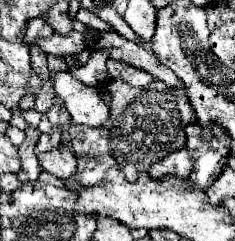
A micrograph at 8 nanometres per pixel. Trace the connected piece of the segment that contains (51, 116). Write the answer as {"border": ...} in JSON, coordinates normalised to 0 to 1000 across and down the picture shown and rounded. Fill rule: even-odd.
{"border":[[[221,436],[221,444],[179,477],[179,502],[170,502],[162,535],[170,535],[179,552],[213,552],[213,544],[230,544],[230,535],[272,544],[281,527],[298,527],[298,510],[306,510],[306,494],[298,494],[289,461],[272,461],[272,444],[255,452],[247,436]]]}

